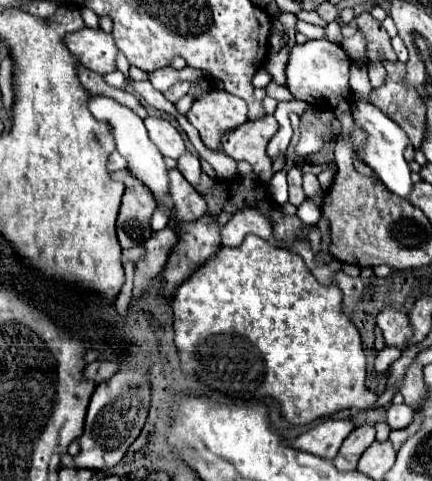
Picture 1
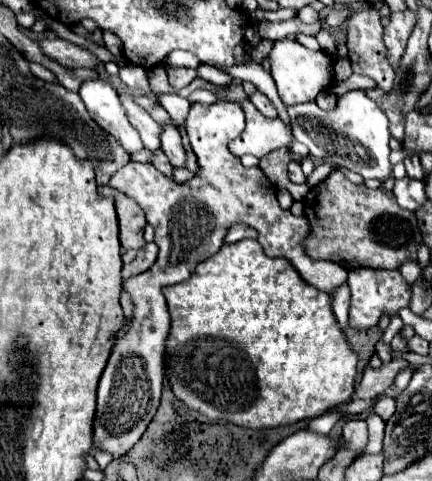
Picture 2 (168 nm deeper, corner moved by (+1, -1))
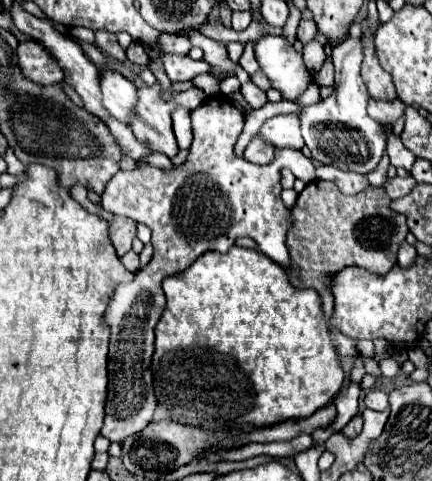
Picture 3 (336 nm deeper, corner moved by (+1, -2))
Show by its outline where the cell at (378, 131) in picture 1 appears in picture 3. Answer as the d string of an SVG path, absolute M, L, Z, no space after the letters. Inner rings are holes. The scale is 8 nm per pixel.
M346 39L340 45L334 45L332 61L334 61L334 69L336 69L336 81L334 81L334 93L328 99L322 99L320 103L308 105L308 107L300 107L292 101L282 99L278 103L266 103L262 109L252 111L246 117L244 131L234 147L236 155L239 157L243 155L244 149L248 147L248 141L252 141L252 137L258 133L260 125L266 119L270 119L274 115L294 113L300 117L302 137L306 141L306 147L312 153L312 159L316 159L322 165L334 165L342 171L354 171L354 173L362 173L362 175L374 171L386 151L386 131L378 121L374 121L366 113L370 95L360 77L360 61L362 61L360 39ZM336 125L344 125L342 129L352 129L352 131L326 131L326 129L338 129Z

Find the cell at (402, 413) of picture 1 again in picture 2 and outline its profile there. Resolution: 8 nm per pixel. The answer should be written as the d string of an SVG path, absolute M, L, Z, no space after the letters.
M380 396L380 400L376 400L376 404L372 408L382 420L388 420L396 410L396 400L390 396Z

